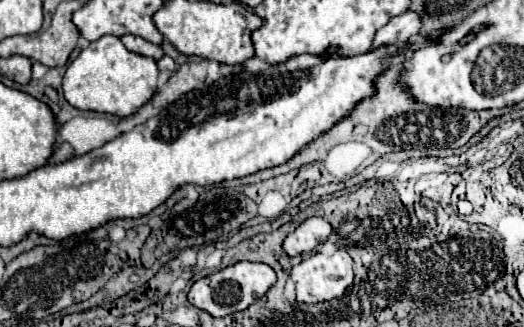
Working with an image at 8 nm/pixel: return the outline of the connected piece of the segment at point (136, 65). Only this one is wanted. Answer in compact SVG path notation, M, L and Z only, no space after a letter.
M102 36L100 40L90 42L88 48L84 48L70 62L62 78L62 88L64 98L78 110L104 112L124 118L152 100L156 92L156 80L158 66L154 58L130 52L116 36Z

